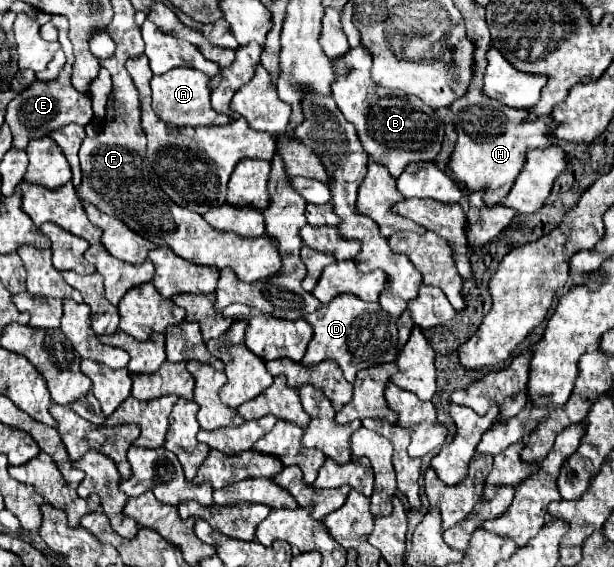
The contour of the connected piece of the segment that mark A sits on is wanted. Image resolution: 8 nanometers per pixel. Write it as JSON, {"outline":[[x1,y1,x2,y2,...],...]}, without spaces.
{"outline":[[173,68,161,76,151,78,153,90,153,110,155,114,171,124,171,126,223,126,229,124,231,118,217,114,209,102,209,76,201,74,193,68]]}

